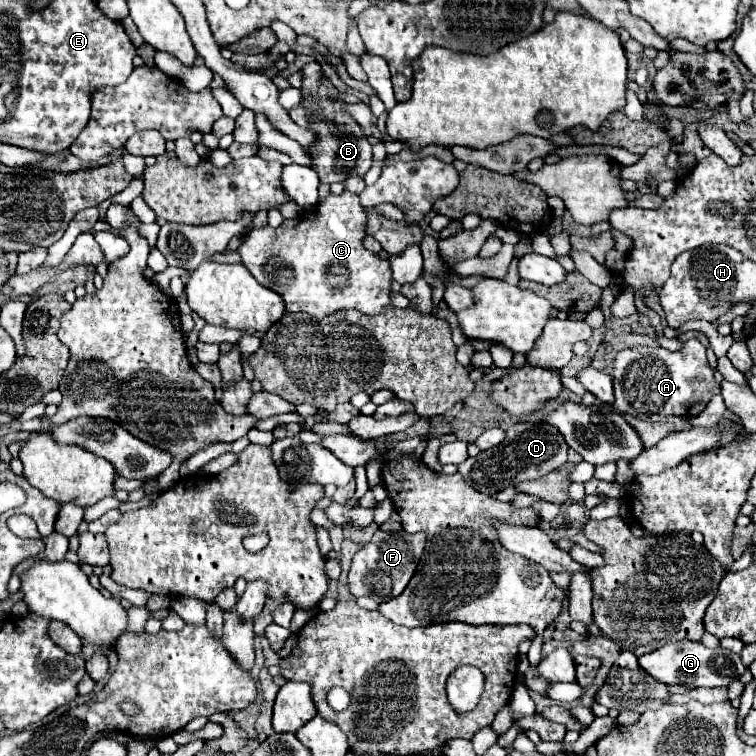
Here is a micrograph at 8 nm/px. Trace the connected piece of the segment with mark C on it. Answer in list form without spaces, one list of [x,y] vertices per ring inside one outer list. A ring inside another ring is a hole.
[[[329,194],[319,200],[315,206],[315,214],[299,216],[285,220],[279,228],[263,226],[253,228],[243,238],[243,244],[237,248],[243,264],[255,276],[255,280],[271,290],[275,290],[283,300],[287,312],[305,312],[315,318],[325,318],[343,308],[355,308],[363,314],[379,314],[383,312],[391,300],[391,268],[387,260],[381,260],[377,254],[369,252],[363,246],[365,238],[365,212],[357,194]]]

